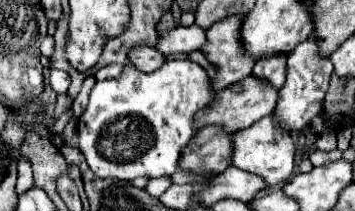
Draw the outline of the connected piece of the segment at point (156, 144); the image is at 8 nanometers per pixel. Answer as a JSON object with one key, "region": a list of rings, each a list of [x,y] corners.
{"region":[[[168,60],[158,70],[146,74],[126,64],[118,78],[96,82],[90,92],[88,106],[78,118],[78,150],[84,154],[86,164],[98,178],[132,180],[136,176],[160,178],[172,176],[178,168],[180,148],[198,132],[194,128],[194,112],[202,110],[214,98],[210,78],[202,66],[192,60]]]}

